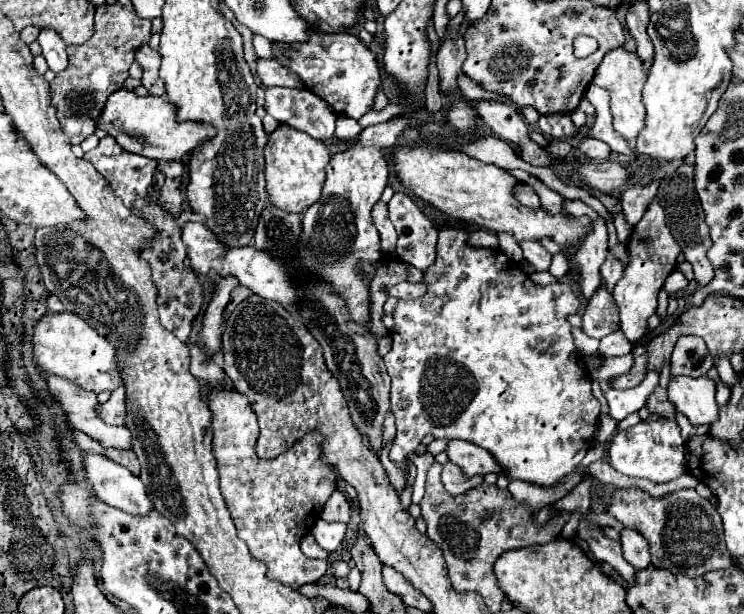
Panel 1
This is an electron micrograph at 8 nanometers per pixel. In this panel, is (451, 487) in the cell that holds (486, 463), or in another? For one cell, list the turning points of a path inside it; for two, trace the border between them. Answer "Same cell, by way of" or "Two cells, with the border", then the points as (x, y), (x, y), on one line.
Two cells, with the border (450, 461), (454, 462), (458, 467), (460, 467), (460, 469), (462, 469), (462, 471), (466, 475), (469, 475), (470, 477), (483, 476)

